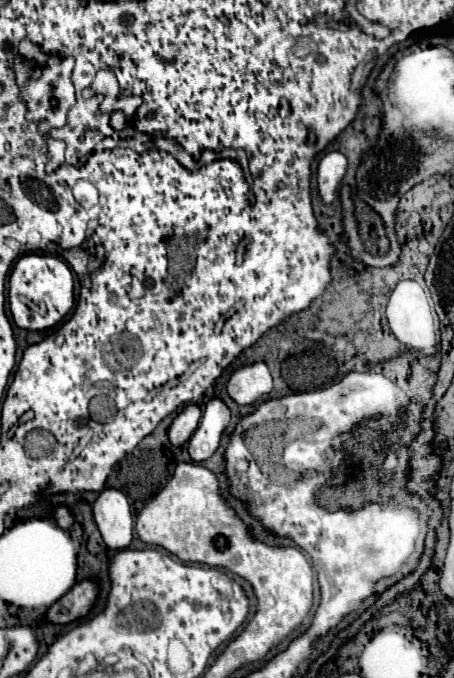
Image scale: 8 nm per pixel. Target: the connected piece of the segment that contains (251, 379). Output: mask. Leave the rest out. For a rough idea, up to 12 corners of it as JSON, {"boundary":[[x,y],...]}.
{"boundary":[[266,363],[232,373],[228,395],[238,405],[264,399],[272,391]]}

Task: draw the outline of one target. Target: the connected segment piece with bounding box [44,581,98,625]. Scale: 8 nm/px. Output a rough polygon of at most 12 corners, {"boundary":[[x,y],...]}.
{"boundary":[[76,583],[44,613],[46,623],[70,623],[88,615],[98,589]]}

